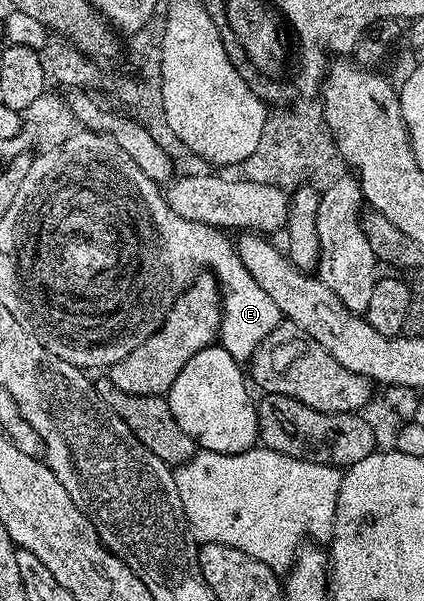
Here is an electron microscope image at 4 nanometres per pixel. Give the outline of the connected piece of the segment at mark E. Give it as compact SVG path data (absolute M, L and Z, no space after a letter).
M224 233L213 238L213 242L209 242L209 246L205 246L205 250L201 252L205 254L205 266L208 262L217 262L217 268L212 273L222 288L219 345L231 352L236 362L248 363L264 338L282 322L279 308L275 308L275 300L271 300L271 296L267 296L267 292L263 292L263 288L259 288L259 284L251 280L251 272L243 268L234 243L230 239L228 242Z

